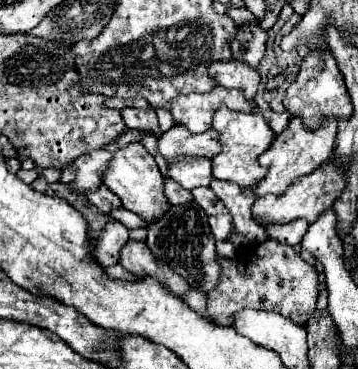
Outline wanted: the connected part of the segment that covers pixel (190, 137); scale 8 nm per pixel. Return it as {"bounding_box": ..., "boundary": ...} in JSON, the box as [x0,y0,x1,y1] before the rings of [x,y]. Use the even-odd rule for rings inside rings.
{"bounding_box":[159,126,221,164],"boundary":[[[173,126],[169,132],[161,134],[159,138],[159,154],[163,154],[169,164],[183,154],[213,158],[219,152],[221,152],[221,142],[217,130],[191,134],[185,126]]]}

